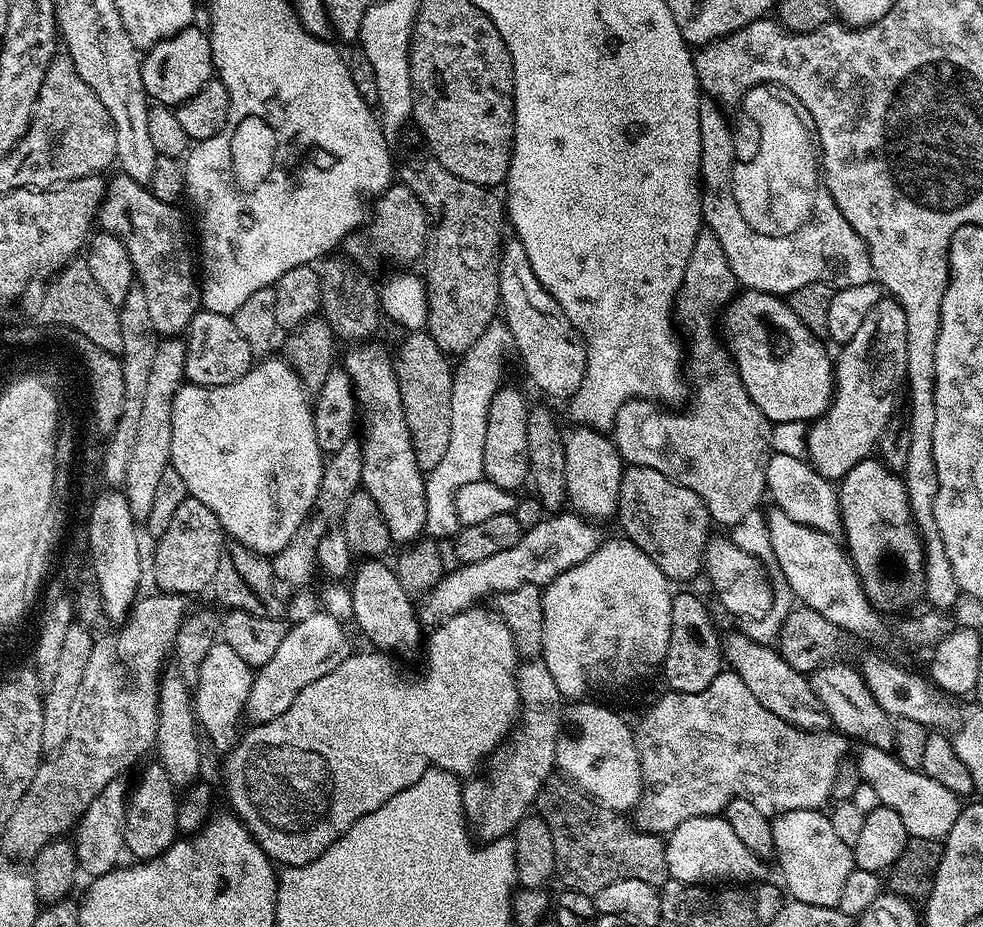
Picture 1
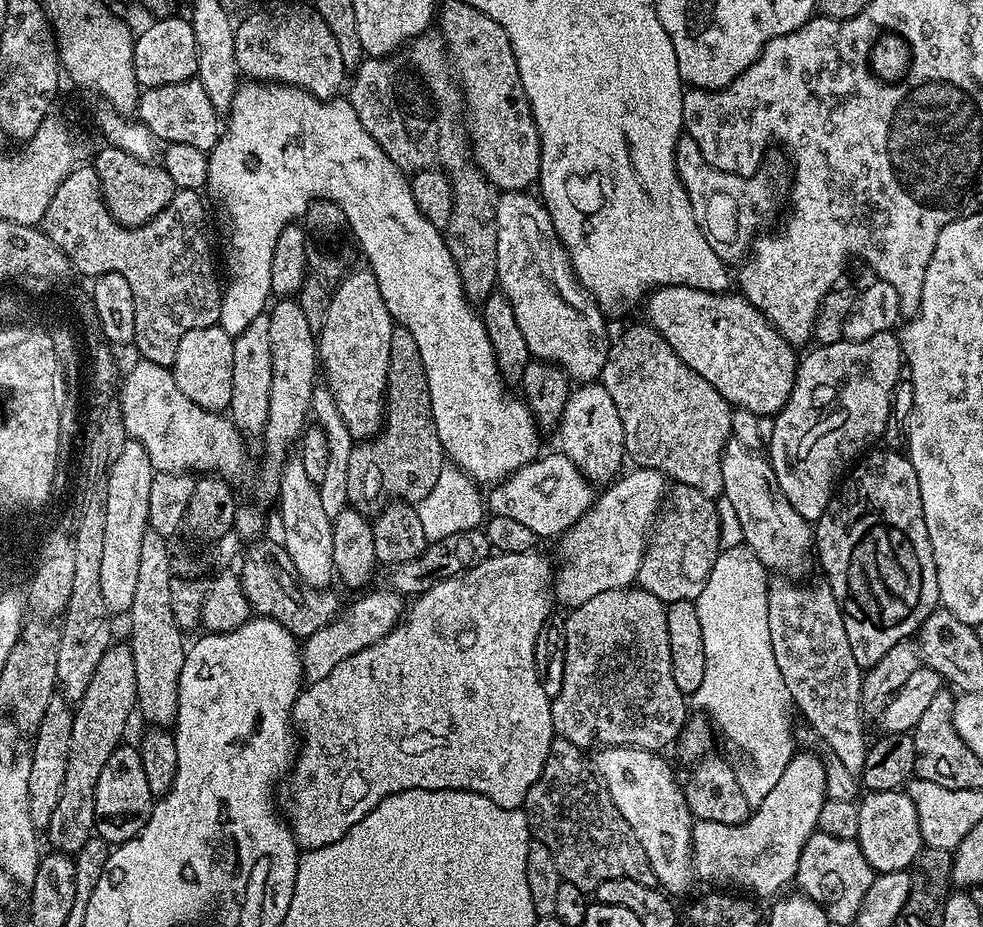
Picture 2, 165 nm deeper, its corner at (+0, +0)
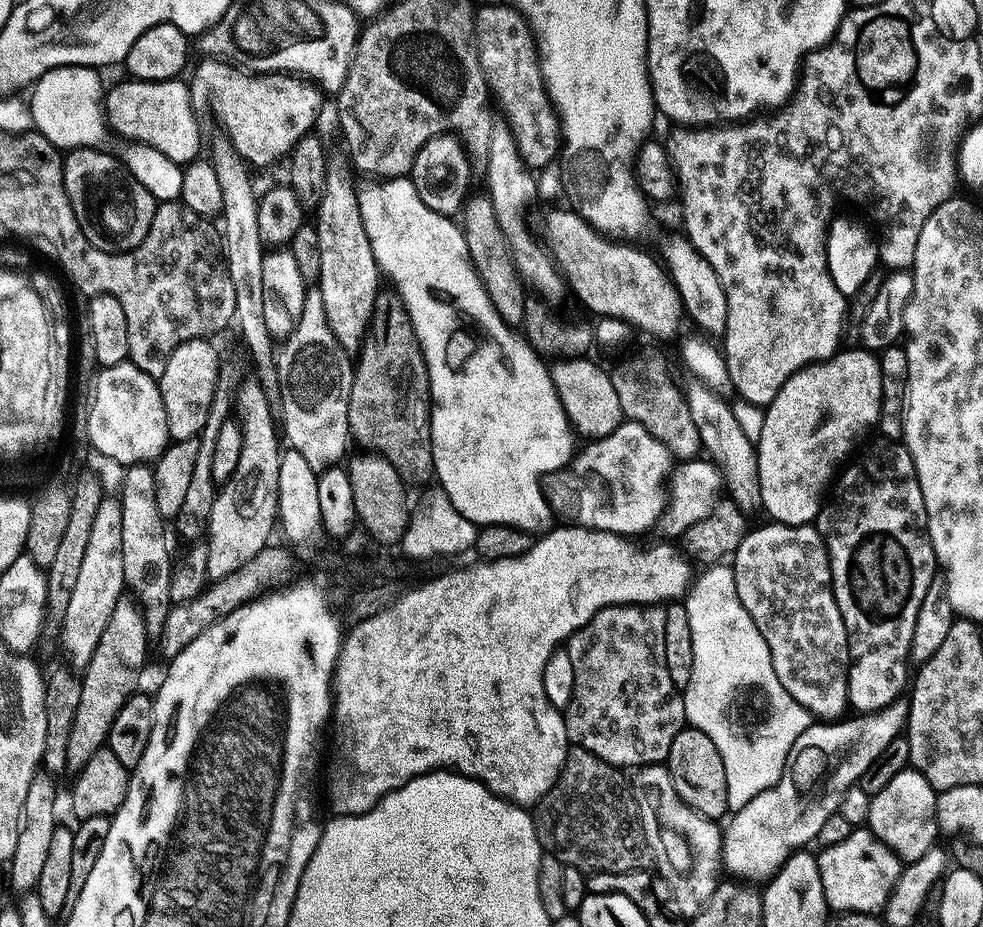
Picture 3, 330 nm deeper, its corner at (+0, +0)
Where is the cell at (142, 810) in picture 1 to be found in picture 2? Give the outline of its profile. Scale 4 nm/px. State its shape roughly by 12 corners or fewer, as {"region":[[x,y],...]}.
{"region":[[121,743],[94,786],[95,835],[128,844],[153,803],[139,747]]}

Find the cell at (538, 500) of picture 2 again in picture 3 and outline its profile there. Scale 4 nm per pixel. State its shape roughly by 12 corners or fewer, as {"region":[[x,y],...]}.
{"region":[[625,419],[541,481],[555,515],[655,529],[672,452]]}

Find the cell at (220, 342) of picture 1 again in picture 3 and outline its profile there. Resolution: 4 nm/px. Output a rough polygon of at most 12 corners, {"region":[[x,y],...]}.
{"region":[[182,342],[158,383],[172,440],[206,426],[221,361]]}

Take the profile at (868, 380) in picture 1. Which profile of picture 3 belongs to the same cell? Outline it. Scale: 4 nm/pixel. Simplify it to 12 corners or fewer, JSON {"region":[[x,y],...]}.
{"region":[[863,346],[798,370],[754,447],[775,523],[815,521],[836,463],[877,427]]}

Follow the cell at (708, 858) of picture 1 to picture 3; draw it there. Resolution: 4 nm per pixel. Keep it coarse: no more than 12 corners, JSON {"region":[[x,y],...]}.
{"region":[[908,700],[813,722],[731,813],[722,864],[764,882],[905,731]]}

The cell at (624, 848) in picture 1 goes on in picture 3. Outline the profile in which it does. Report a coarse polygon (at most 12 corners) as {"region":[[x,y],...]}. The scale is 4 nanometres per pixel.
{"region":[[569,747],[533,809],[541,849],[586,876],[640,868],[629,779]]}

